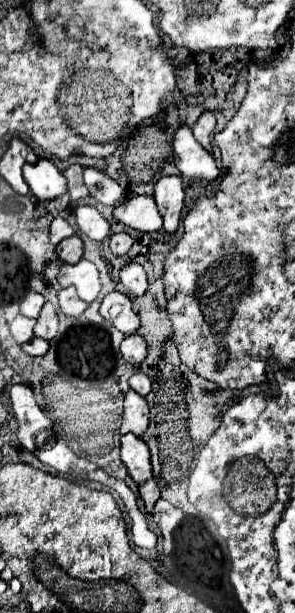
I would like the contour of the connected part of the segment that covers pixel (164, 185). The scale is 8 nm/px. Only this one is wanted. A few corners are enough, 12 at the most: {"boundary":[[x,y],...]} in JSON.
{"boundary":[[179,176],[155,184],[163,230],[175,232],[185,206]]}

